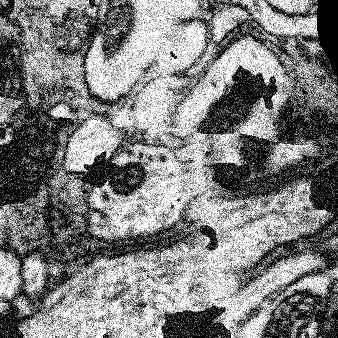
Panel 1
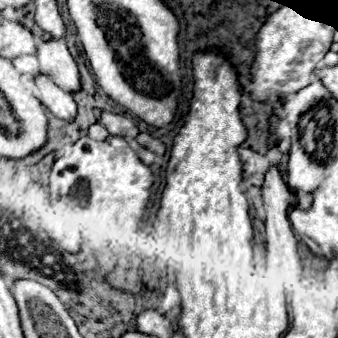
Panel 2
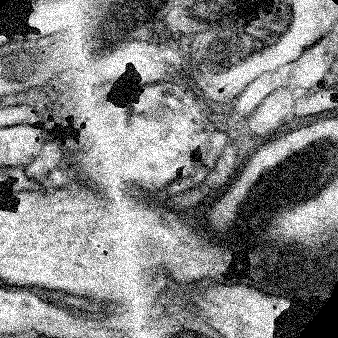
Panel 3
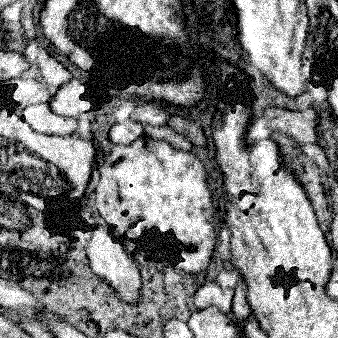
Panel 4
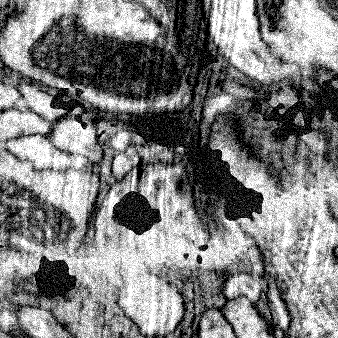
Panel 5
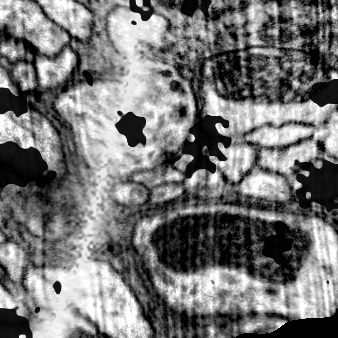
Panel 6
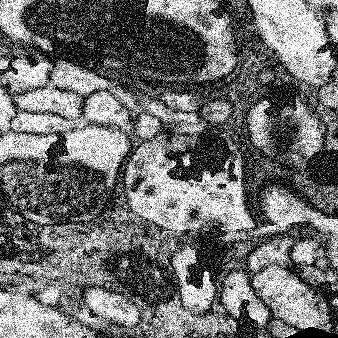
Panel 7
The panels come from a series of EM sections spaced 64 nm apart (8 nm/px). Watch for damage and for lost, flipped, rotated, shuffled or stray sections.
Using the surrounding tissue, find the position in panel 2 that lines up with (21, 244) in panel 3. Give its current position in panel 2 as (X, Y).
(241, 322)

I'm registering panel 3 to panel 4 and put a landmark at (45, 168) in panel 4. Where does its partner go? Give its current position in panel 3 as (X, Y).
(224, 63)

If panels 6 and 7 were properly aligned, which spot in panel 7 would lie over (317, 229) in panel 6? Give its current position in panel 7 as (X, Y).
(18, 29)

